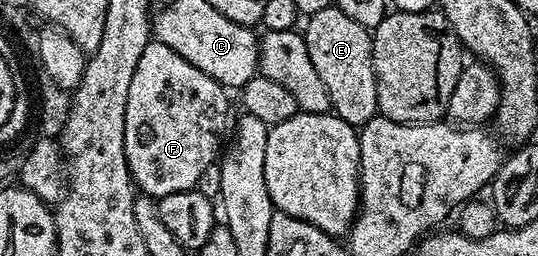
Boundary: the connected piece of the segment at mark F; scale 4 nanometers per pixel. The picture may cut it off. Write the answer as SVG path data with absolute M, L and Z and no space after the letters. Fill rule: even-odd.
M150 40L147 44L147 48L143 48L143 56L139 56L139 64L137 65L135 76L131 80L129 99L127 100L127 112L125 113L125 159L129 165L129 172L133 176L134 183L136 183L144 193L159 200L168 194L192 190L198 185L197 181L204 176L205 169L207 169L213 161L213 165L218 161L219 150L217 154L217 134L224 132L225 121L229 118L229 98L225 94L228 94L226 87L220 86L211 76L207 76L199 68L192 66L186 58L179 56L167 44Z

